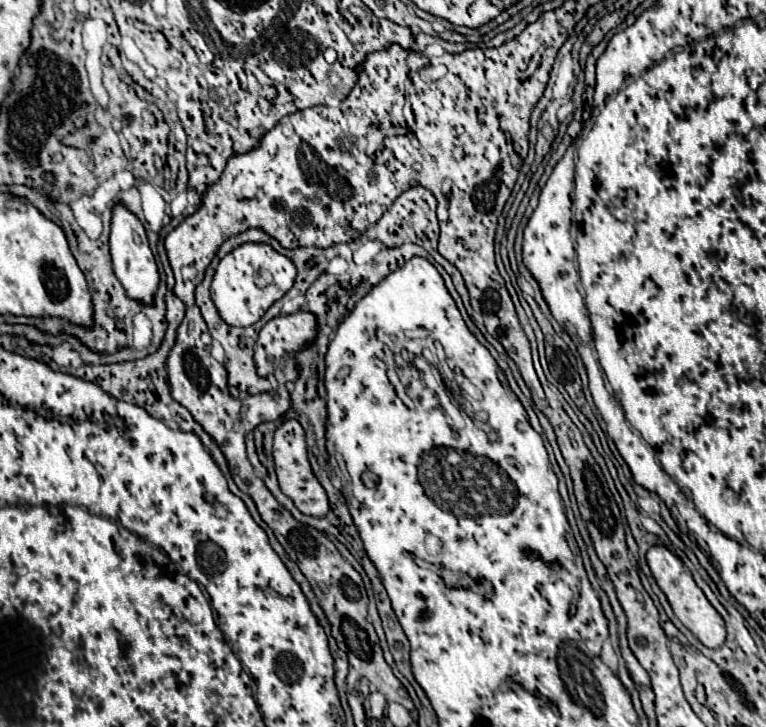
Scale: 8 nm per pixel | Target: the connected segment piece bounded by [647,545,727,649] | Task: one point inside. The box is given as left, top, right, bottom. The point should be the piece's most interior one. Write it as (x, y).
(689, 603)

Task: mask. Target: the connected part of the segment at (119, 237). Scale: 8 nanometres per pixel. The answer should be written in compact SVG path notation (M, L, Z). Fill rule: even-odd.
M117 203L113 207L109 241L111 241L113 271L115 271L117 279L121 281L121 285L125 287L125 293L131 299L137 299L141 303L151 303L153 293L157 291L157 285L159 285L159 271L155 265L155 257L149 249L149 241L147 241L147 233L145 233L143 223L123 203Z

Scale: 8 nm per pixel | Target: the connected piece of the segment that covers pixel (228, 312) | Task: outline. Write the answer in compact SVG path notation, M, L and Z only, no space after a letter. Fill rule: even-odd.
M243 243L219 261L211 281L211 299L227 325L249 327L257 323L261 315L293 287L295 277L295 263L289 257L277 253L271 245Z

